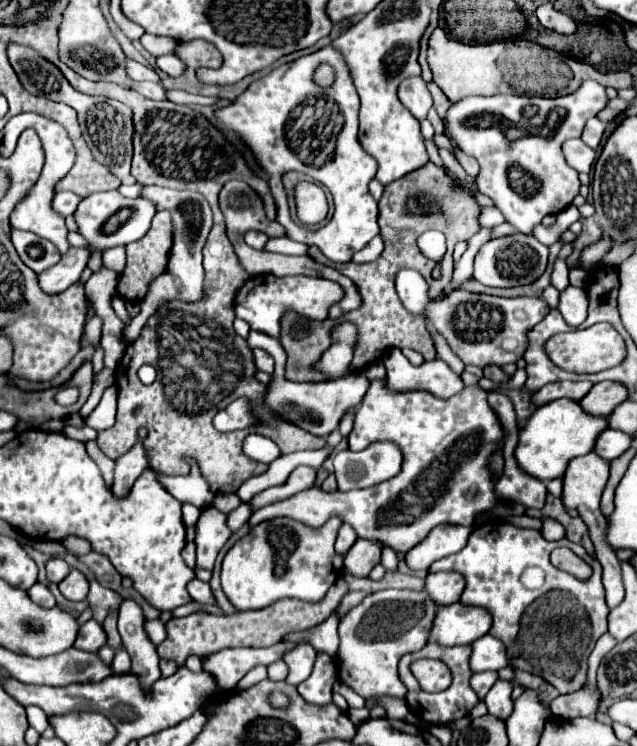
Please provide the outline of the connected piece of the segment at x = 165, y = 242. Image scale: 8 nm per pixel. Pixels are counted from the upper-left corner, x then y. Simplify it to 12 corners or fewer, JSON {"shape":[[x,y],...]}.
{"shape":[[169,211],[127,245],[117,293],[139,301],[167,271],[173,241]]}

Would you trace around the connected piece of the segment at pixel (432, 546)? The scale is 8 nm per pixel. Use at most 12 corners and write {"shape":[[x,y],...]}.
{"shape":[[439,525],[409,553],[413,571],[461,551],[471,527]]}

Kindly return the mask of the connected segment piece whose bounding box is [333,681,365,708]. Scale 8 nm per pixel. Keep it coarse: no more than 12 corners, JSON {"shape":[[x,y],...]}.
{"shape":[[335,681],[333,689],[345,695],[349,708],[365,707],[363,699],[351,687]]}

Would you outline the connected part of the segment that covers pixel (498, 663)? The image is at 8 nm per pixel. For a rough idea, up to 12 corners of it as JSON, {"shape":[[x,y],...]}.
{"shape":[[491,635],[473,641],[471,671],[509,665],[505,645]]}

